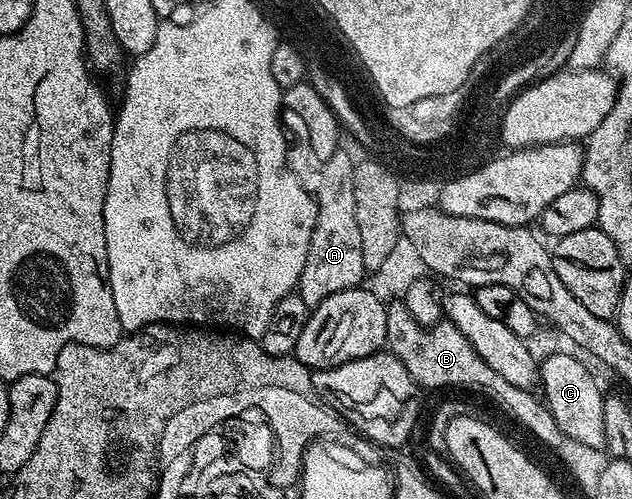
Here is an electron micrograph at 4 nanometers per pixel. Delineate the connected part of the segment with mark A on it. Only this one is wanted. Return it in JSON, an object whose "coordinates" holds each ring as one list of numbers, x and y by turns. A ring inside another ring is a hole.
{"coordinates":[[346,149,332,153,322,164,322,172,318,175,318,212,316,225,312,229,312,241,308,245,308,257,304,261,304,269,298,278,296,293,312,309,324,301,324,297,332,297,332,293,340,293,344,289,352,289,363,282,362,275,367,274,364,265,364,253,360,253,360,229,356,226,356,201,352,181,354,180,355,160,350,159]]}

